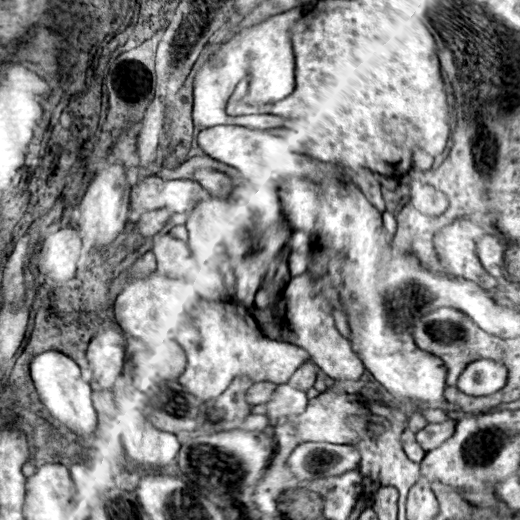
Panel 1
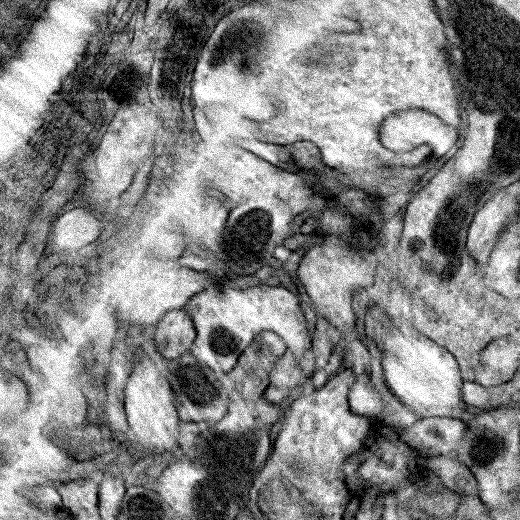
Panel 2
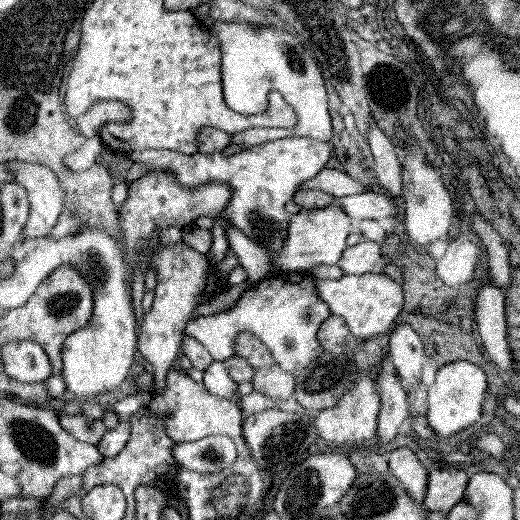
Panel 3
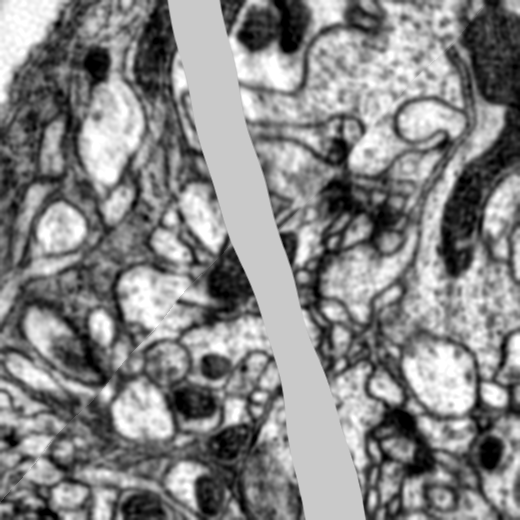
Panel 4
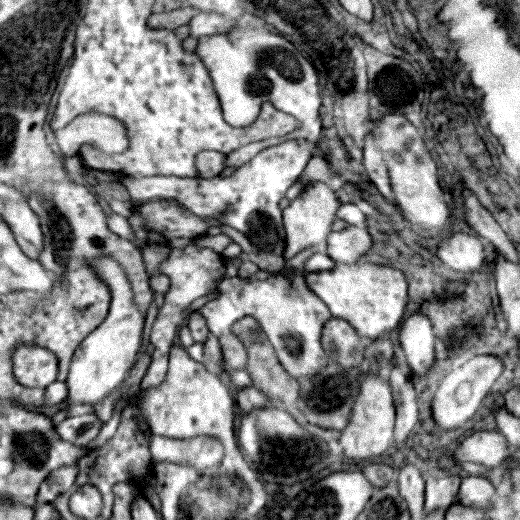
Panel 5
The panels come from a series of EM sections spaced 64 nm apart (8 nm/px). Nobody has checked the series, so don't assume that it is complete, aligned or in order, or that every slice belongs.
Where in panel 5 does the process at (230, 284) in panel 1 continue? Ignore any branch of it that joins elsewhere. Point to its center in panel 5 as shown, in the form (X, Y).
(308, 220)

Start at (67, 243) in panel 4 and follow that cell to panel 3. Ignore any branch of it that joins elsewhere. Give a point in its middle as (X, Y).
(457, 265)

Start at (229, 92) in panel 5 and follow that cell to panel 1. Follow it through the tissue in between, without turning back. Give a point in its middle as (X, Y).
(262, 51)

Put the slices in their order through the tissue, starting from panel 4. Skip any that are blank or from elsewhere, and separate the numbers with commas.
4, 2, 5, 3, 1

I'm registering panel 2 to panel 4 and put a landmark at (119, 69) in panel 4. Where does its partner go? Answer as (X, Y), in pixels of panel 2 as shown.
(142, 88)

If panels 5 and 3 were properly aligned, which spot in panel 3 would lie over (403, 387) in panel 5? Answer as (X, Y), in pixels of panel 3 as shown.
(390, 381)

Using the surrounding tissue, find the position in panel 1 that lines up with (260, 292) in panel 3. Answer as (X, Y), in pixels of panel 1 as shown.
(242, 320)

